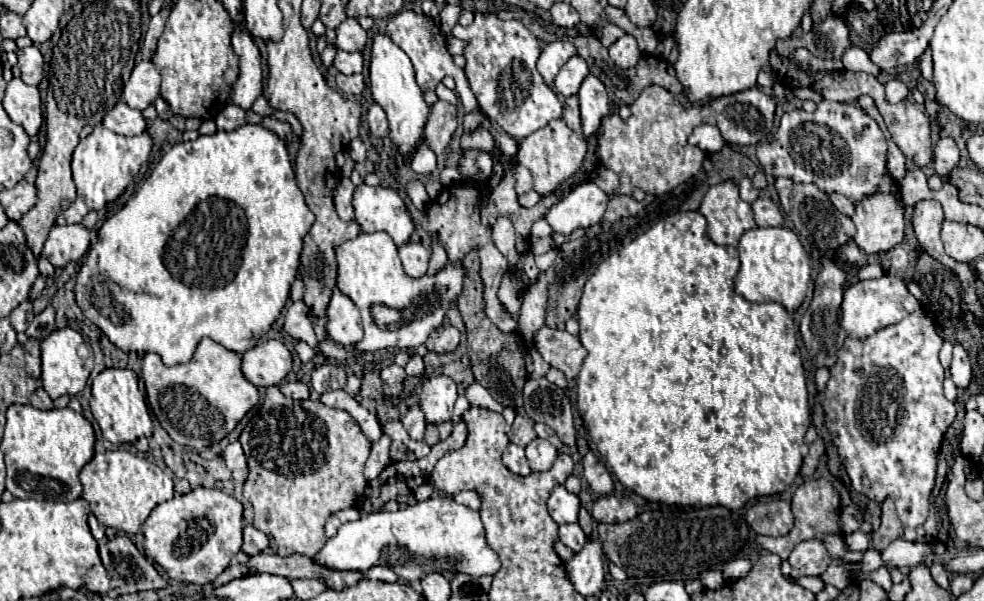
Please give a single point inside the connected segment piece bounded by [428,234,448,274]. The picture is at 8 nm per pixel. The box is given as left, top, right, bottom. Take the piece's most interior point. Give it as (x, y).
(438, 259)

